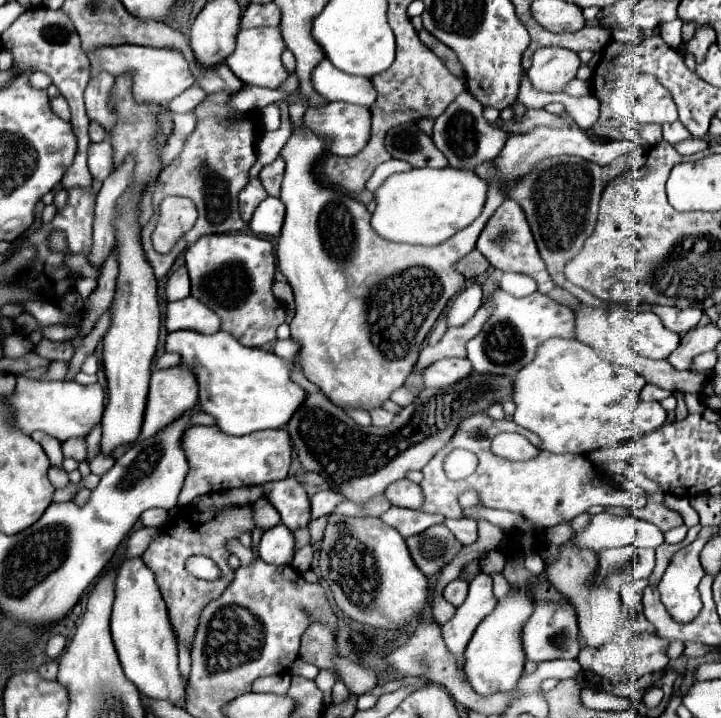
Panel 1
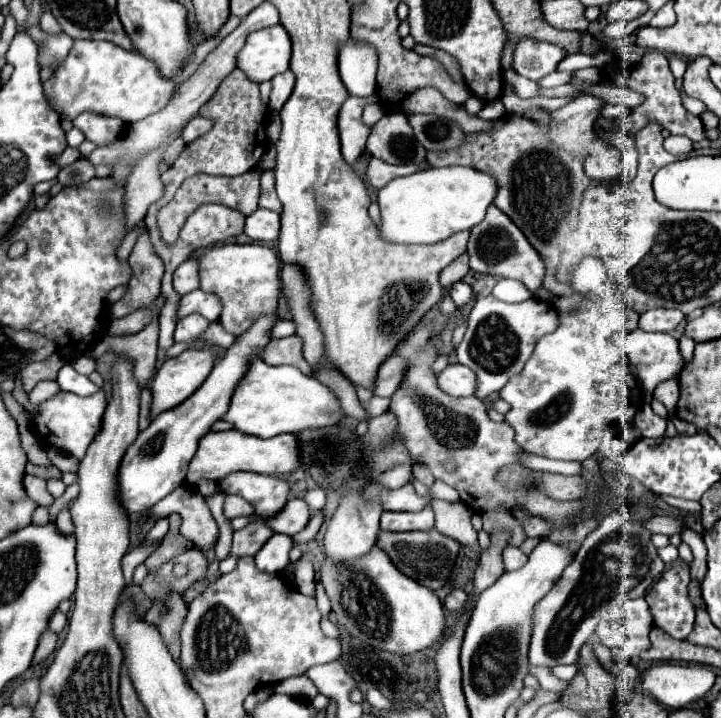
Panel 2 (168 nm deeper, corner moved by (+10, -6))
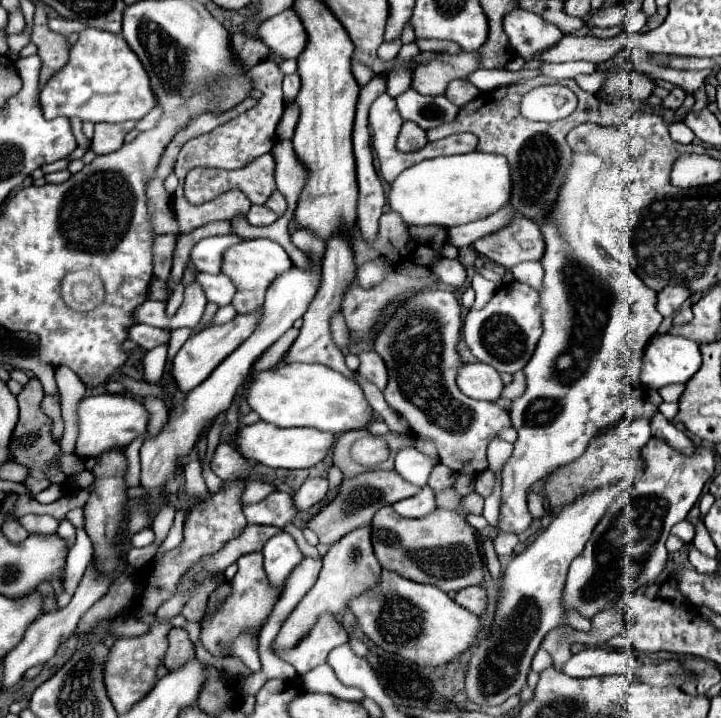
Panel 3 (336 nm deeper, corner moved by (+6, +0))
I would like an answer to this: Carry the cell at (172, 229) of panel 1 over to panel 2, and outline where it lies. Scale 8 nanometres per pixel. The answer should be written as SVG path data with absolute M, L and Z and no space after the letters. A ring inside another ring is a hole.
M252 169L244 175L238 177L210 177L210 175L196 175L188 181L182 183L182 187L176 191L174 199L162 207L158 213L158 229L162 231L162 241L164 243L176 243L178 231L182 229L182 223L185 223L189 215L196 208L206 203L222 203L230 209L238 209L244 215L250 215L258 209L258 197L260 197L260 171Z

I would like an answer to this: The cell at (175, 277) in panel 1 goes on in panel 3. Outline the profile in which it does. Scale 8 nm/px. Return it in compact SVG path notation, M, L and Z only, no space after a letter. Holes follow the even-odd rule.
M228 233L228 235L214 235L214 237L206 237L200 243L194 245L192 249L192 263L196 265L198 271L206 271L206 273L220 273L222 271L222 257L224 251L236 243L240 243L242 237L238 237L236 233Z

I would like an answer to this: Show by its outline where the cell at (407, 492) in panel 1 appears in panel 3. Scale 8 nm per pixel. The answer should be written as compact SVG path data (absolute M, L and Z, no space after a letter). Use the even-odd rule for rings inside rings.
M366 471L366 473L360 473L356 477L346 477L338 489L346 489L346 505L342 503L334 503L336 497L332 501L328 501L308 523L306 527L310 527L320 543L326 543L326 545L334 545L336 541L340 541L346 533L358 529L358 527L366 527L370 525L374 513L386 505L394 505L396 501L400 499L406 499L406 497L412 497L420 491L418 485L412 485L408 481L404 481L396 471Z

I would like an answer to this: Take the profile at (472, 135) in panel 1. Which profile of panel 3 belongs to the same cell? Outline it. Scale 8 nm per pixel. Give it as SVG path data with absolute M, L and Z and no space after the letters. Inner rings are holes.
M408 89L402 95L398 95L396 103L404 121L414 121L426 131L442 123L454 121L454 117L458 115L458 107L452 105L444 95L420 95L414 89Z

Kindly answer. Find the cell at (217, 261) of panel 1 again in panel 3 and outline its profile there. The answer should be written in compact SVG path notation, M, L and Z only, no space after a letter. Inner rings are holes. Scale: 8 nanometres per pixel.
M270 239L242 241L242 243L226 249L222 271L234 281L234 285L238 289L234 299L232 299L232 305L236 307L236 313L250 313L250 311L258 309L264 303L266 289L274 281L274 277L288 271L290 267L292 267L292 261L290 261L288 253L278 243L274 243Z

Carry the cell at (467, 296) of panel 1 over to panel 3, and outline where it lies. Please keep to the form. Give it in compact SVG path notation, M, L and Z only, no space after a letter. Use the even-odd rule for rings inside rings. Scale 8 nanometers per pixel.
M442 259L434 263L434 273L438 275L438 279L446 285L452 285L452 287L460 287L466 283L466 271L462 267L462 263L458 259Z

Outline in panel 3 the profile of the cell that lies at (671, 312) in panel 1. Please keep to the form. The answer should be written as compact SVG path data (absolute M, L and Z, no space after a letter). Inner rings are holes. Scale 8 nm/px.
M668 285L666 289L658 291L656 309L662 317L672 317L690 295L690 289L682 289L682 285Z

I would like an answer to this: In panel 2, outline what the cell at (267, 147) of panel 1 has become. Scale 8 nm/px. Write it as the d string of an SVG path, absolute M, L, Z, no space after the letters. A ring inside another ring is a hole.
M290 69L284 73L278 73L272 79L272 91L270 91L270 103L268 103L268 109L272 113L278 113L282 109L282 105L288 101L292 93L292 87L294 87L294 73Z

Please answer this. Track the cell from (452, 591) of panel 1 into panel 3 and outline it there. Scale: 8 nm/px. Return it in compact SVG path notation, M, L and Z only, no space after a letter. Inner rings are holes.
M466 587L456 593L454 601L476 615L484 615L488 609L488 595L482 587Z

